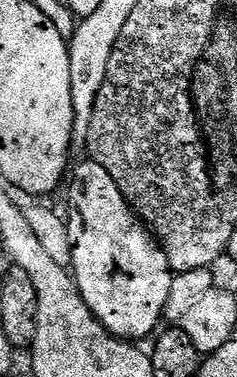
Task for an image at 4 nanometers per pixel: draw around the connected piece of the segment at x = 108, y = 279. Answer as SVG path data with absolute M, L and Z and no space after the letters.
M90 158L84 161L84 164L76 166L75 173L73 168L69 176L69 184L71 180L72 186L75 187L67 192L67 212L65 211L71 243L69 268L74 275L75 284L79 287L81 298L85 298L91 313L111 333L120 340L143 342L139 340L145 339L147 335L150 337L160 327L165 302L169 302L173 273L163 253L163 245L155 239L148 225L139 219L135 209L123 196L123 191L117 186L117 182L109 178L105 166L97 166L97 162Z

